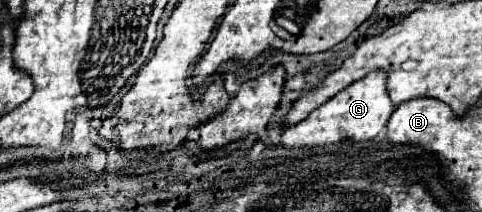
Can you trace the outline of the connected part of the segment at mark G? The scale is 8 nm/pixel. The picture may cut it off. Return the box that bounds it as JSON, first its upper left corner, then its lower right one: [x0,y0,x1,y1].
[281,71,393,147]

